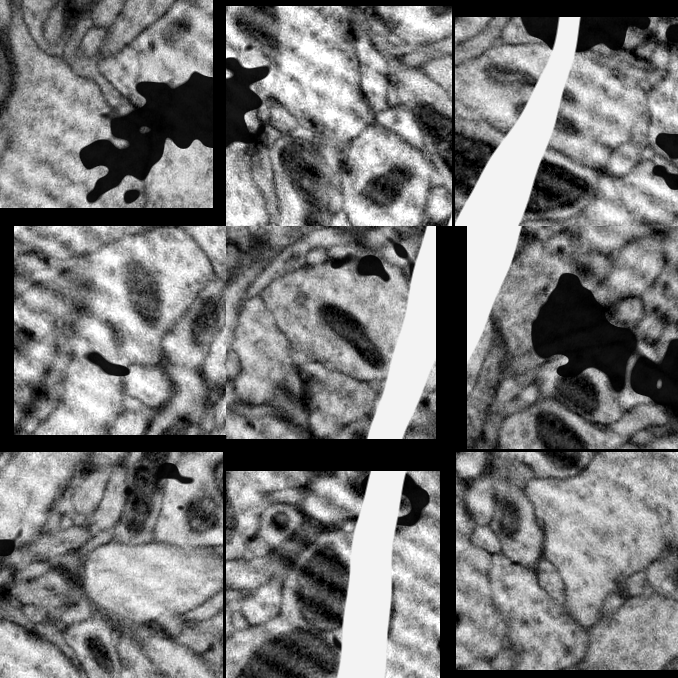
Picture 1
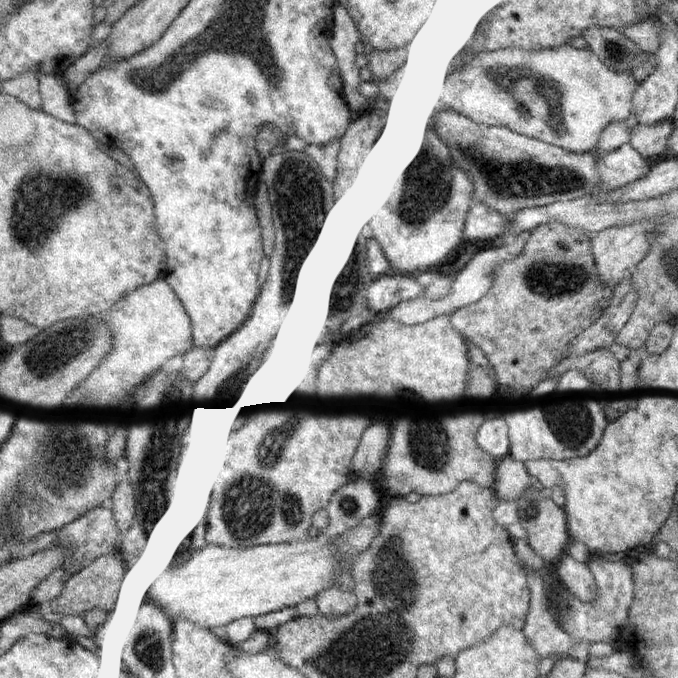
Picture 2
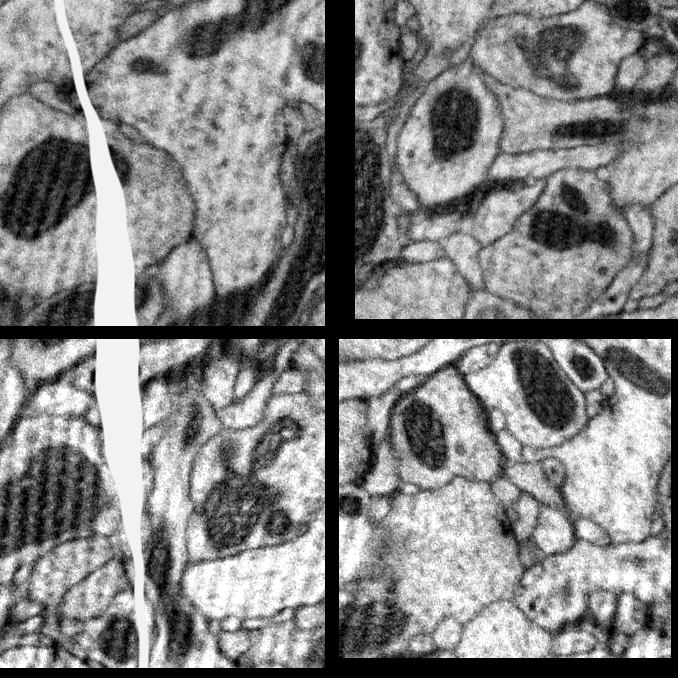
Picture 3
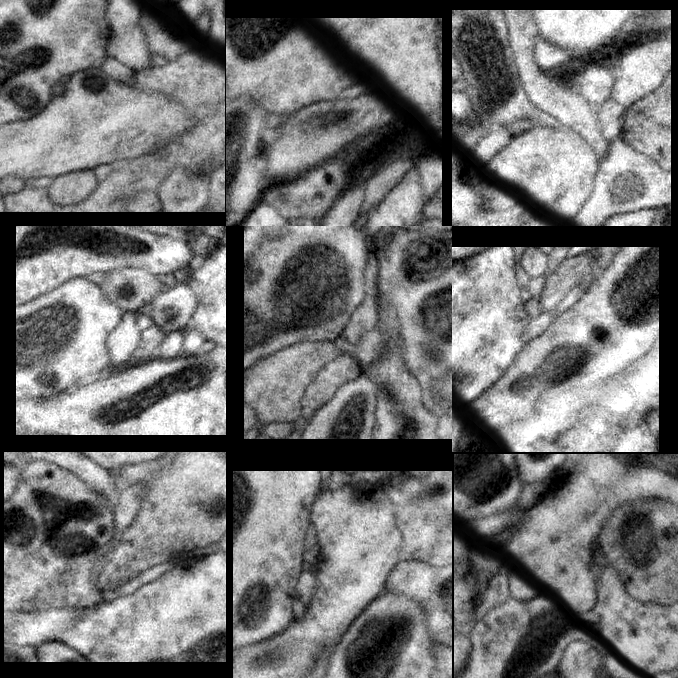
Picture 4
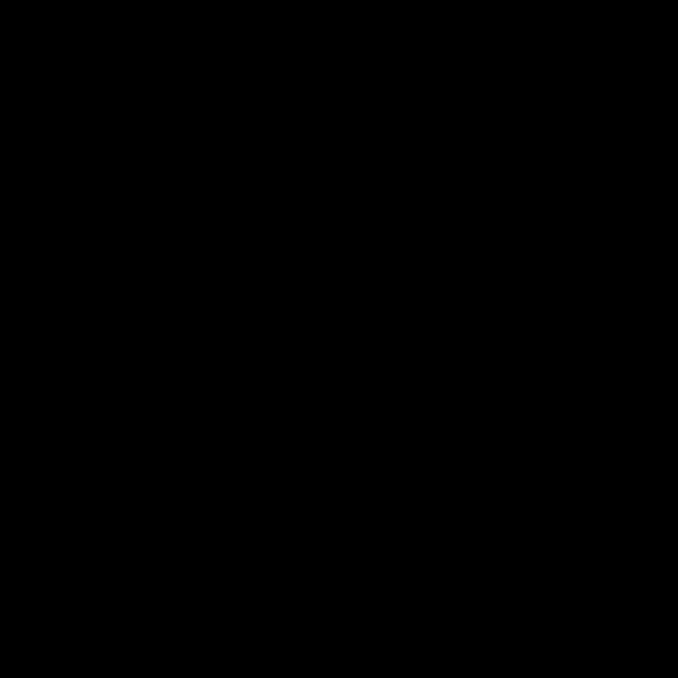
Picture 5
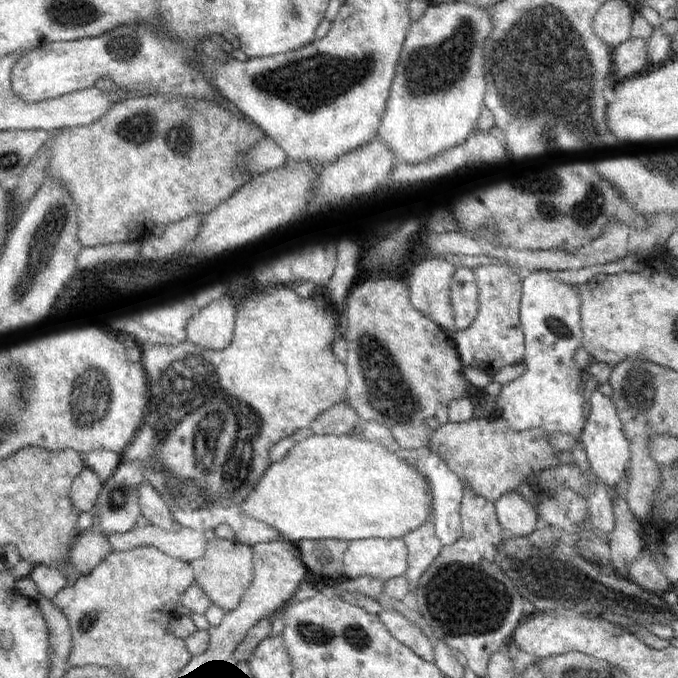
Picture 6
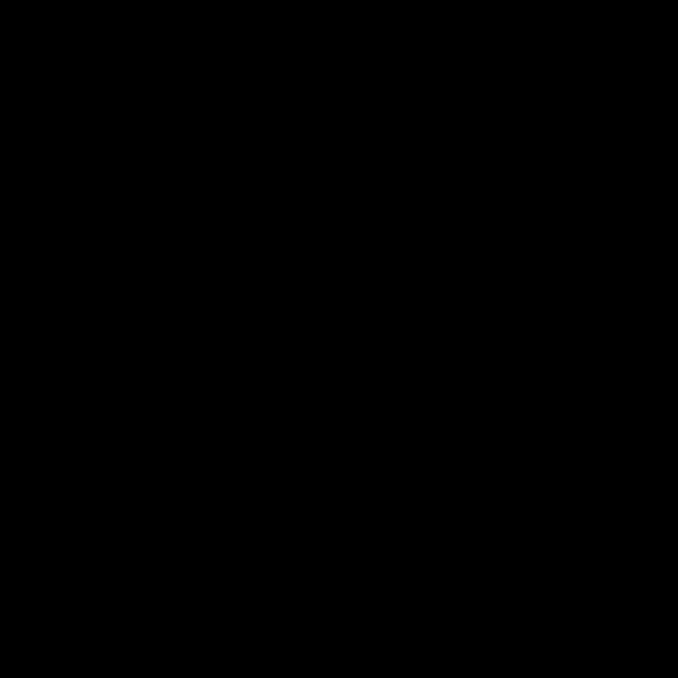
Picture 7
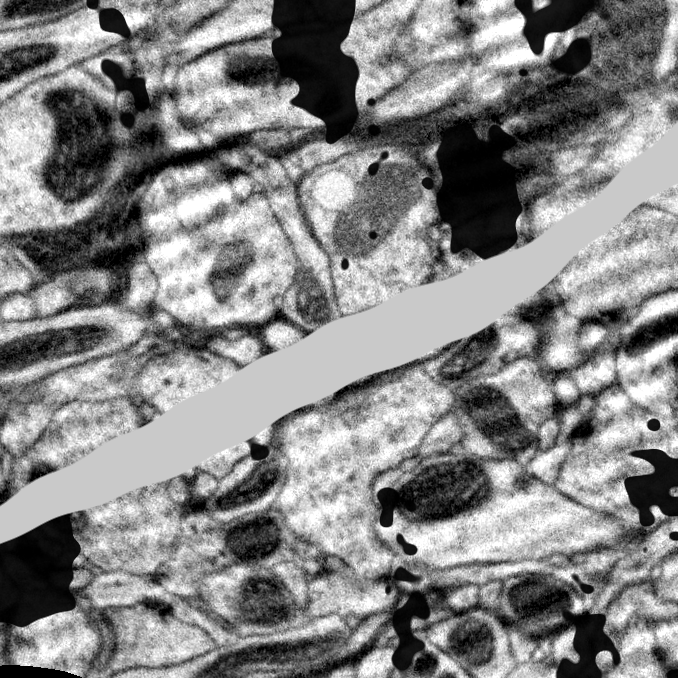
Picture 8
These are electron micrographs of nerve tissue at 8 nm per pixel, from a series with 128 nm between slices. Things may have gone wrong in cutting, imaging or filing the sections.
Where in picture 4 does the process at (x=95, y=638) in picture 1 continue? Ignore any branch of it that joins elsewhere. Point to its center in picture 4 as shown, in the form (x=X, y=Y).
(x=340, y=433)

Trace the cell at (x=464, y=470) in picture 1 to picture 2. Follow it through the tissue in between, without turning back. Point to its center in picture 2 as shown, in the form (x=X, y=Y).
(x=495, y=437)

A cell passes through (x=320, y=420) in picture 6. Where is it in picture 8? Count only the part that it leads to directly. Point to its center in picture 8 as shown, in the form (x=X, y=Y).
(x=442, y=437)

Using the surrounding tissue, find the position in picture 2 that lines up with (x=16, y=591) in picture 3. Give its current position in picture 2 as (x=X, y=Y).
(x=25, y=577)

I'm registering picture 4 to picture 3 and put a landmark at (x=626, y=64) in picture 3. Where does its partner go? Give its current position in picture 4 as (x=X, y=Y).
(x=103, y=343)

